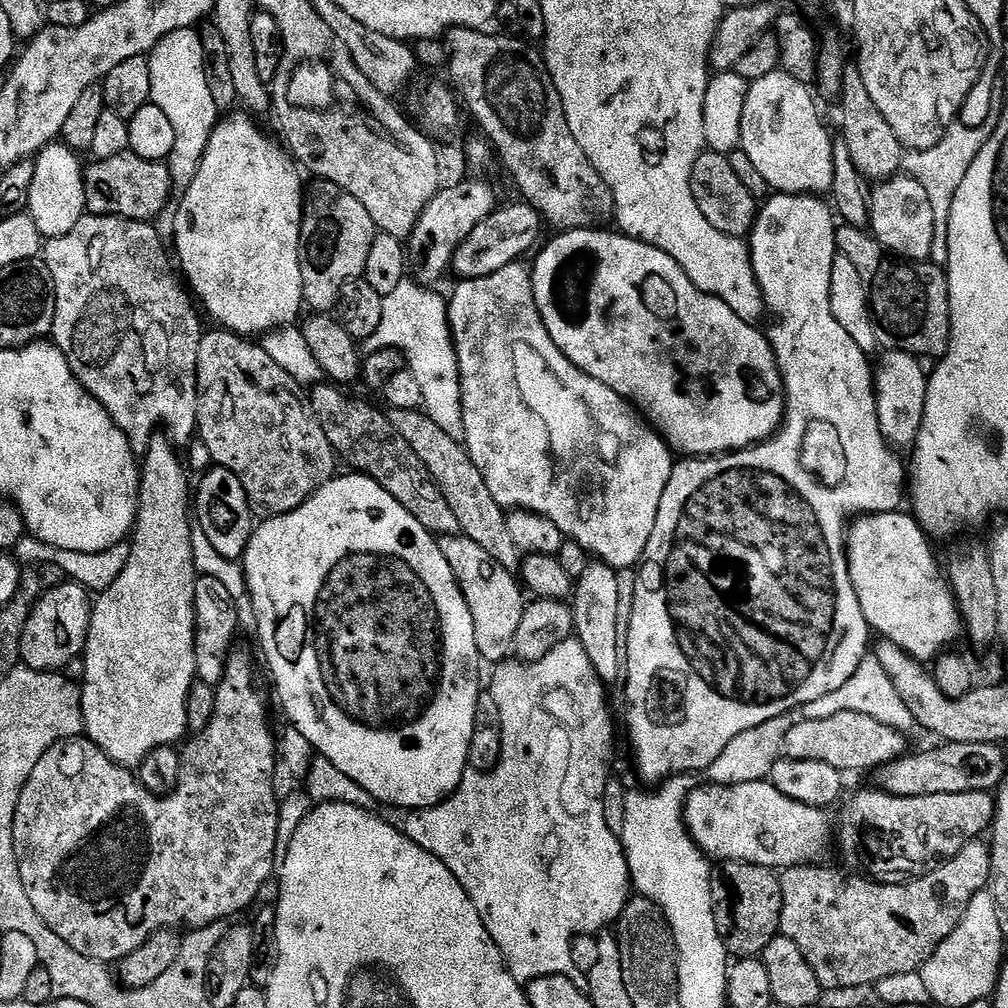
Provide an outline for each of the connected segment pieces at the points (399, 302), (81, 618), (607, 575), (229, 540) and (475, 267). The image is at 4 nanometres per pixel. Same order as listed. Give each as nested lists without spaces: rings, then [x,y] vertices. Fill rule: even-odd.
[[[405,278],[382,302],[382,322],[369,340],[363,341],[365,353],[380,348],[394,348],[401,352],[407,371],[414,374],[424,399],[423,411],[446,433],[456,440],[464,439],[462,406],[460,405],[460,371],[456,357],[456,345],[452,343],[452,331],[448,328],[448,309],[445,297],[435,296],[431,287]]]
[[[61,582],[48,589],[37,600],[22,634],[20,658],[23,667],[33,668],[36,672],[55,672],[64,670],[71,660],[79,661],[88,641],[92,606],[90,593],[81,584]]]
[[[589,562],[586,572],[575,581],[570,607],[576,617],[575,639],[590,654],[590,662],[601,680],[611,682],[618,678],[618,571],[608,564]]]
[[[219,466],[209,468],[198,482],[200,489],[194,492],[194,516],[198,527],[206,534],[206,538],[210,538],[210,546],[214,546],[222,558],[239,561],[254,531],[254,509],[248,502],[246,490],[242,490],[242,482],[238,482],[230,470]]]
[[[527,202],[497,207],[471,231],[462,246],[455,251],[451,271],[457,279],[473,280],[486,277],[504,266],[519,261],[536,242],[544,223],[540,215]]]

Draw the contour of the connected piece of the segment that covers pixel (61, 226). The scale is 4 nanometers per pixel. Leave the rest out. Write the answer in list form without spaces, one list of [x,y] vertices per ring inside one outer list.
[[[62,142],[46,145],[35,161],[34,182],[30,182],[30,198],[27,213],[34,218],[41,237],[51,238],[70,234],[74,226],[86,214],[84,207],[84,168],[79,164],[77,153]]]

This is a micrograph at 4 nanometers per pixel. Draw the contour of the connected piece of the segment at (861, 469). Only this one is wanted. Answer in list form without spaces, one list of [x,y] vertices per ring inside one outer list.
[[[816,194],[769,195],[759,205],[756,221],[746,240],[754,278],[760,287],[770,320],[772,316],[772,325],[766,328],[766,335],[772,343],[784,379],[784,423],[772,439],[762,444],[754,444],[738,452],[725,452],[719,456],[681,459],[673,467],[670,482],[666,482],[662,502],[658,502],[654,534],[650,534],[644,559],[638,565],[633,614],[629,618],[628,685],[622,696],[623,699],[628,699],[628,736],[632,739],[636,768],[640,771],[641,778],[649,780],[647,783],[652,786],[683,777],[683,772],[703,773],[720,757],[722,750],[726,750],[726,746],[730,746],[730,742],[738,738],[738,734],[754,730],[754,726],[762,726],[762,722],[770,722],[770,718],[795,713],[806,702],[814,702],[826,694],[834,694],[838,686],[846,686],[846,682],[850,682],[850,678],[870,652],[870,629],[848,573],[846,522],[873,512],[897,511],[903,505],[900,503],[906,500],[906,464],[896,457],[899,455],[882,434],[882,426],[878,422],[873,361],[868,361],[871,360],[869,353],[858,350],[858,342],[854,342],[854,338],[850,338],[850,334],[842,330],[842,322],[834,318],[832,271],[838,255],[838,220],[833,209],[820,200],[823,199]]]

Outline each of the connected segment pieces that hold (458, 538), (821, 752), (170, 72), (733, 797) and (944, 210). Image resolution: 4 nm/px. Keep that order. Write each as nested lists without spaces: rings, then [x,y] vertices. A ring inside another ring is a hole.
[[[462,534],[439,537],[439,542],[442,558],[450,562],[450,570],[454,570],[454,578],[470,606],[474,618],[474,642],[478,642],[481,661],[488,663],[489,660],[492,666],[507,661],[526,607],[526,592],[521,581],[494,562],[478,542],[470,542],[470,538]]]
[[[843,712],[833,714],[831,718],[818,718],[817,720],[797,719],[796,725],[786,734],[786,742],[782,742],[782,756],[786,760],[801,760],[802,762],[826,762],[826,766],[834,766],[842,774],[848,772],[868,772],[879,770],[891,760],[898,760],[909,751],[908,739],[905,733],[894,730],[882,722],[870,718],[867,714],[854,714]]]
[[[185,30],[162,38],[162,42],[158,42],[148,56],[148,65],[152,91],[151,103],[160,108],[162,114],[166,114],[170,126],[174,126],[176,133],[180,134],[176,137],[175,146],[176,160],[180,165],[175,165],[175,175],[184,176],[183,178],[191,177],[198,160],[197,153],[208,145],[212,129],[218,123],[218,110],[214,106],[214,98],[210,98],[210,86],[206,86],[200,32]],[[195,128],[200,128],[200,137],[197,140],[187,140],[184,132],[192,132]]]
[[[755,780],[741,784],[705,783],[705,788],[696,788],[687,793],[684,806],[684,824],[692,841],[704,851],[709,858],[717,856],[720,862],[741,860],[747,864],[757,864],[763,868],[783,870],[795,864],[816,864],[834,844],[834,820],[831,820],[825,809],[806,806],[802,802],[794,802],[794,798],[786,798],[782,790],[778,790],[768,780]]]
[[[996,120],[986,122],[982,126],[966,128],[953,126],[945,132],[938,146],[932,146],[930,150],[904,153],[903,175],[912,176],[926,190],[930,198],[930,206],[934,210],[934,246],[932,247],[931,263],[941,266],[948,263],[948,223],[950,222],[950,210],[954,202],[954,194],[958,194],[958,186],[966,179],[966,170],[974,166],[974,158],[990,142],[990,138],[996,129]]]

